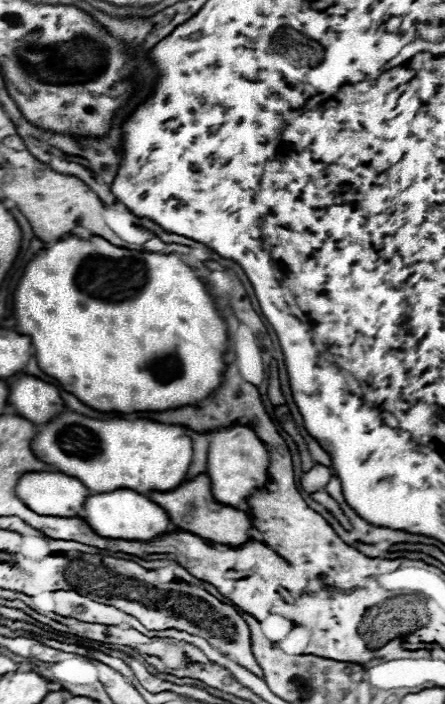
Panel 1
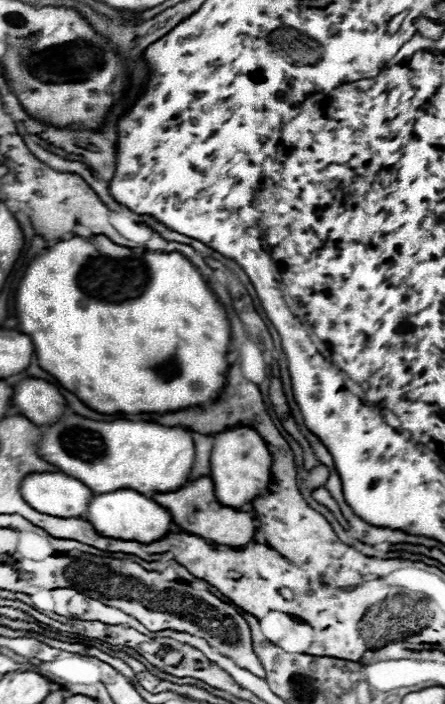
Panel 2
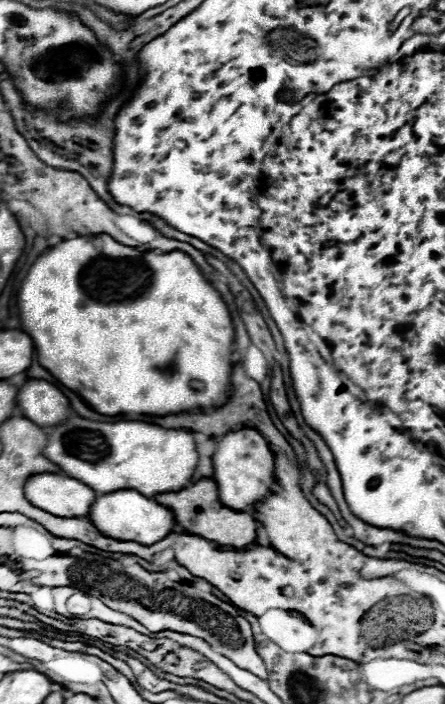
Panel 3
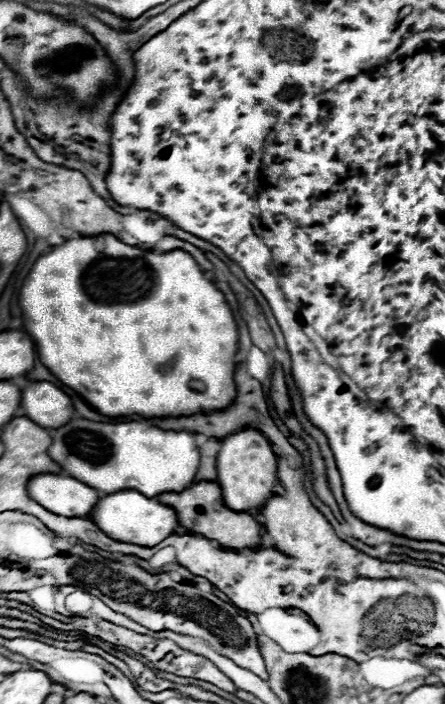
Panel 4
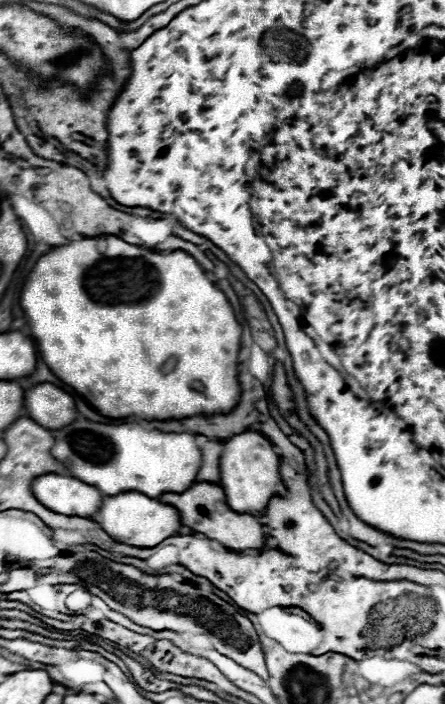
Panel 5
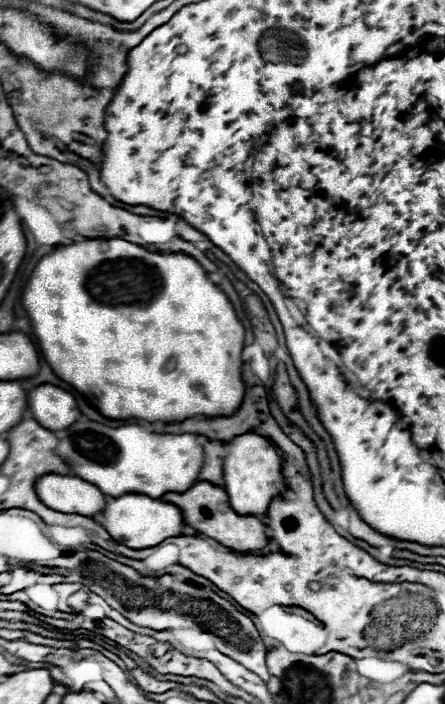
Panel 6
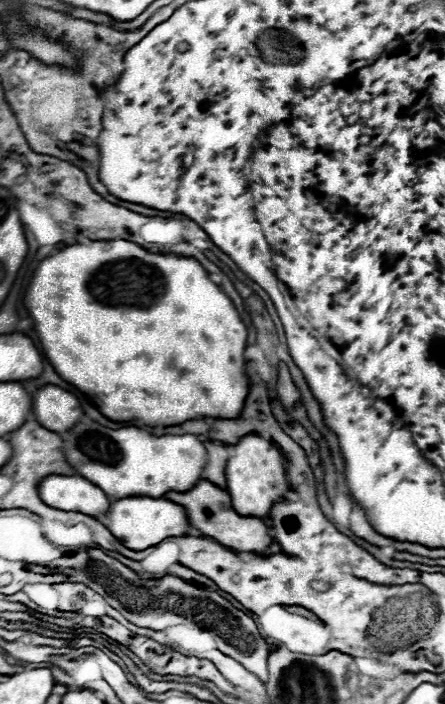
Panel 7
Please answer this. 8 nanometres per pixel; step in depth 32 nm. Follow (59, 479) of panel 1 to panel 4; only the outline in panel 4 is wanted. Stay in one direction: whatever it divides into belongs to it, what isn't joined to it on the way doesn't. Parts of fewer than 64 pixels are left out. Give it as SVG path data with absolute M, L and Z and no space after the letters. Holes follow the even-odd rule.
M40 474L28 482L28 494L46 510L58 516L90 516L100 494L70 476L64 474Z

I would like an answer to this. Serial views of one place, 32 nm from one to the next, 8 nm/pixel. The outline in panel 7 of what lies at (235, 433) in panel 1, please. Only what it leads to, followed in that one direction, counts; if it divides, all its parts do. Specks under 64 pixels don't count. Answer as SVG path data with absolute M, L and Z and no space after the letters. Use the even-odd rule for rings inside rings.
M254 434L244 436L238 444L230 446L230 458L226 464L226 490L232 498L232 508L242 516L266 518L272 506L284 500L286 494L292 490L286 478L284 462L286 458L272 442Z

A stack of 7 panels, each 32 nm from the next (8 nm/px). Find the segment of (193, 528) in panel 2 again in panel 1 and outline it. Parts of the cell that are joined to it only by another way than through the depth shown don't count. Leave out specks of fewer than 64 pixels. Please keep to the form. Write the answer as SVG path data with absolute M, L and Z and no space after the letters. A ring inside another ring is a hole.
M206 474L196 476L194 480L188 480L184 484L180 484L176 490L170 492L152 492L148 496L150 500L156 500L156 504L160 504L172 524L180 526L186 532L192 532L200 538L206 540L214 540L218 544L230 544L230 546L240 546L250 542L250 530L252 530L252 520L246 512L232 508L232 506L224 506L220 504L214 496L212 496L212 488L210 488L210 478Z

